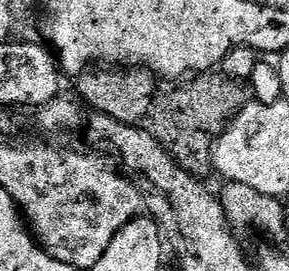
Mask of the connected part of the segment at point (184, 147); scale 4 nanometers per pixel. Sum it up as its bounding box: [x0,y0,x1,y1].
[149,74,250,178]

